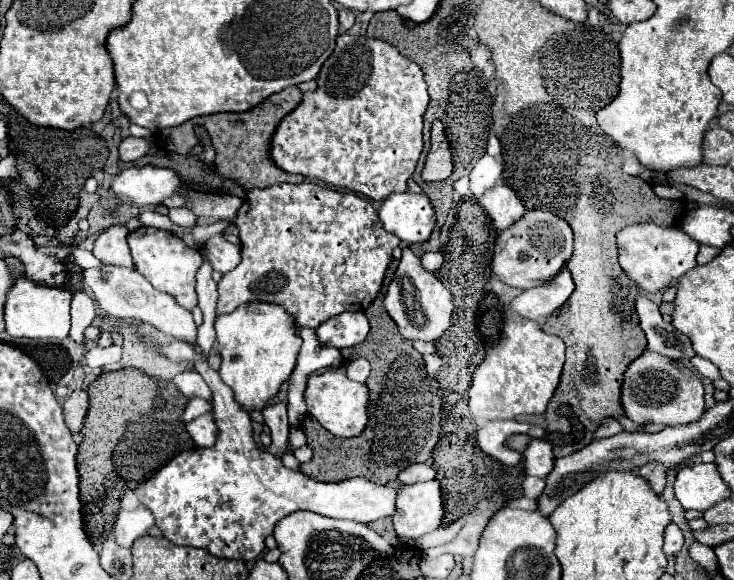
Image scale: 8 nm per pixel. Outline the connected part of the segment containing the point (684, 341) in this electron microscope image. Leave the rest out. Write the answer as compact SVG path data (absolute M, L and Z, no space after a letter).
M639 296L635 306L637 306L639 324L647 336L649 350L659 352L671 360L691 360L695 356L689 338L661 318L657 304Z

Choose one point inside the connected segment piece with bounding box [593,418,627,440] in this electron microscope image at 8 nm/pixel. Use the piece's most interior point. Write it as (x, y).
(610, 427)

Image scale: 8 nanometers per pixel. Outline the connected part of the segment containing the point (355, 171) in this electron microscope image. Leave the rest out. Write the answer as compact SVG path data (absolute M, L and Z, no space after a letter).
M341 32L337 36L337 46L335 46L333 54L323 64L323 68L321 68L315 82L317 82L317 88L313 92L307 92L303 96L303 100L299 102L299 106L291 114L287 114L281 120L281 124L277 126L277 130L275 130L273 138L271 138L271 160L273 160L273 164L279 166L285 172L301 174L301 176L311 178L311 180L319 180L319 182L335 188L335 190L363 194L369 200L385 200L393 192L405 192L407 190L407 180L413 176L415 166L419 162L419 156L423 152L423 140L421 140L421 136L423 136L423 116L425 116L427 106L429 106L429 94L427 94L427 84L423 80L423 70L415 62L405 58L397 48L393 48L385 40L371 40L371 38L351 36L347 32Z

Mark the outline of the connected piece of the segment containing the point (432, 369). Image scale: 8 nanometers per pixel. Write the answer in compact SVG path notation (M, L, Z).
M437 353L423 356L425 360L425 370L429 372L429 376L437 376L437 372L441 369L442 359Z

